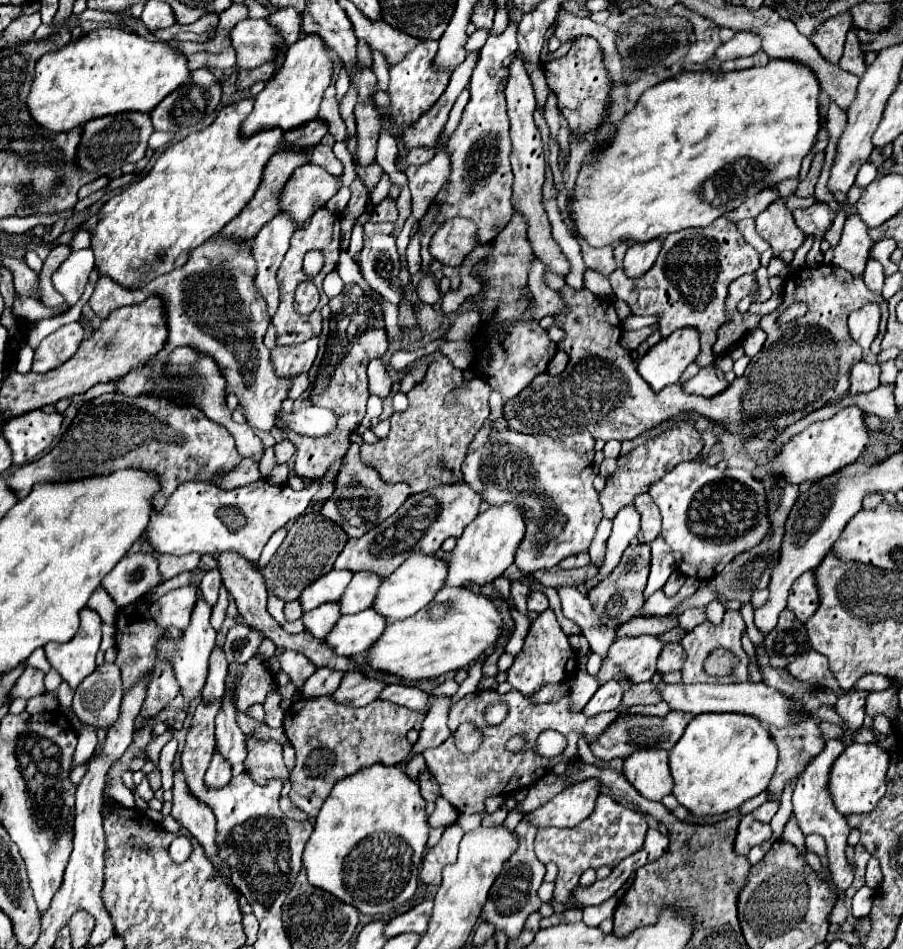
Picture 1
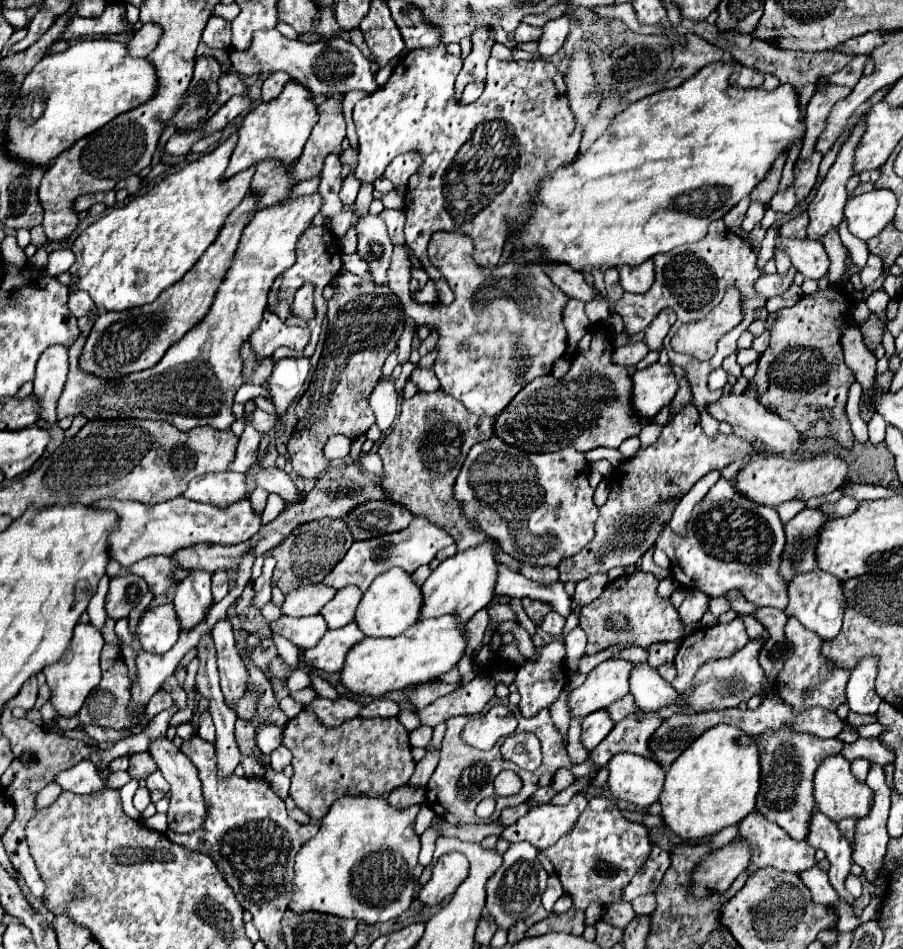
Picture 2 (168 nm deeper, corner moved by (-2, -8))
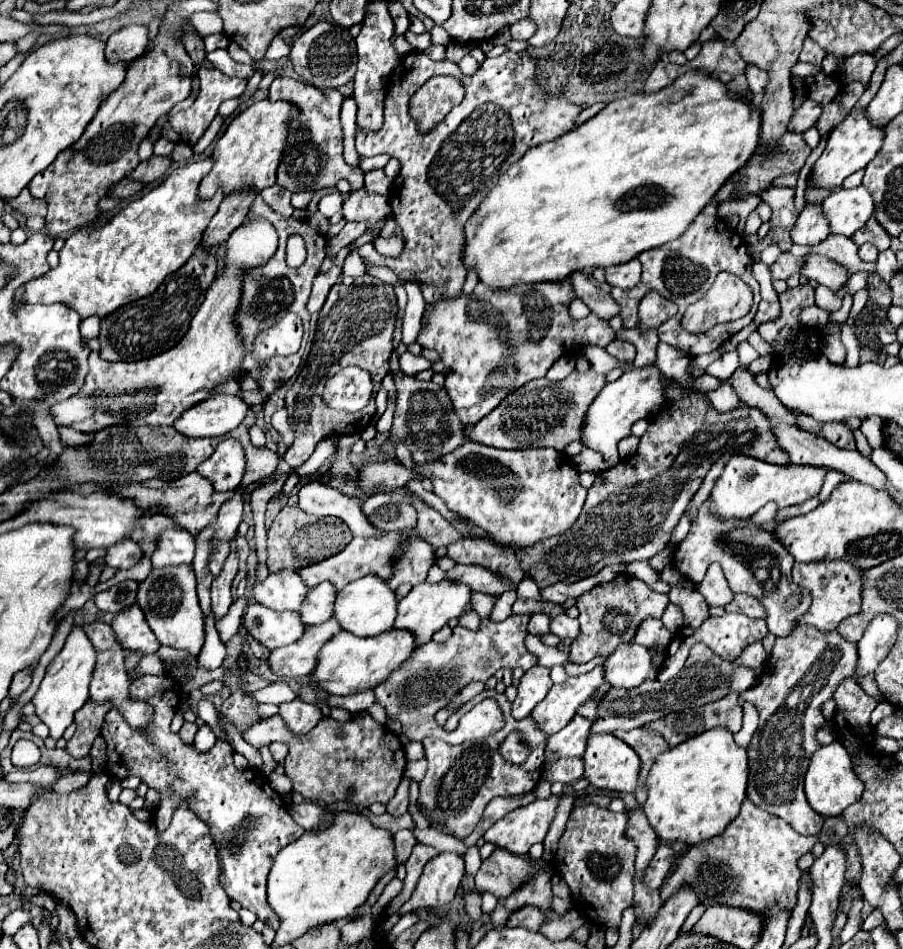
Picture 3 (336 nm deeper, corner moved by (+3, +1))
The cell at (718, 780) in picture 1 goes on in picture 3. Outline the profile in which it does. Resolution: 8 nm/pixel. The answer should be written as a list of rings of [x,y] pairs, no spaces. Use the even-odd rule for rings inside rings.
[[[713,727],[701,735],[695,735],[681,745],[661,753],[649,773],[647,779],[647,801],[643,805],[643,811],[655,829],[657,837],[661,839],[677,839],[683,843],[699,843],[705,839],[711,839],[739,815],[741,803],[745,799],[745,787],[747,787],[747,775],[749,775],[749,765],[747,765],[747,751],[739,747],[733,739],[733,733],[727,731],[727,727]]]

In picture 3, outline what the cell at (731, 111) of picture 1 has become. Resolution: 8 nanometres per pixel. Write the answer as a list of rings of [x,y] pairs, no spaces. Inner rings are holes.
[[[701,70],[687,71],[685,75],[677,77],[671,85],[657,93],[635,93],[623,99],[611,101],[603,111],[599,111],[593,119],[579,125],[575,131],[565,133],[563,137],[543,143],[539,147],[529,149],[517,163],[509,167],[507,173],[501,175],[499,183],[491,189],[485,197],[481,207],[473,213],[473,217],[465,225],[467,247],[465,247],[465,265],[467,269],[475,267],[479,279],[489,285],[491,289],[509,289],[517,283],[539,283],[539,281],[563,281],[571,271],[585,271],[597,267],[611,267],[621,265],[637,257],[641,251],[655,249],[665,245],[667,241],[677,239],[687,231],[691,221],[703,211],[703,207],[717,195],[719,187],[743,167],[759,147],[759,133],[761,133],[761,111],[759,107],[751,105],[745,97],[731,97],[726,85],[721,83],[714,75],[709,75]]]

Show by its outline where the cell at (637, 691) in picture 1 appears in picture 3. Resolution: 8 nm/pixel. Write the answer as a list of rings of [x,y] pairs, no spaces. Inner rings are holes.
[[[597,689],[595,693],[597,693],[595,697],[591,697],[583,707],[577,709],[577,713],[579,713],[581,717],[587,717],[587,719],[591,719],[591,721],[595,721],[595,715],[597,715],[597,709],[599,709],[599,699],[603,699],[603,695],[599,693],[599,689]]]

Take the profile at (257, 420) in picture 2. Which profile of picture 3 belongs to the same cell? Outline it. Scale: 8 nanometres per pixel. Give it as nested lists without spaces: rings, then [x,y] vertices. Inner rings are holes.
[[[215,395],[185,411],[175,427],[187,437],[219,437],[235,429],[247,413],[249,405],[241,397]]]

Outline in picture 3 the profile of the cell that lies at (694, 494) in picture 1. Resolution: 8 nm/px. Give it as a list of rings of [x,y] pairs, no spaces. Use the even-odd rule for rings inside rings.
[[[703,503],[699,507],[697,519],[691,523],[687,537],[675,549],[673,565],[683,577],[689,577],[697,585],[703,581],[705,571],[713,561],[717,561],[721,565],[721,569],[729,581],[729,587],[735,593],[753,595],[767,607],[767,627],[769,627],[769,633],[773,633],[777,637],[789,635],[793,629],[793,621],[797,617],[801,617],[811,603],[809,599],[803,599],[801,605],[797,605],[793,609],[785,607],[789,595],[793,593],[791,591],[793,589],[791,565],[795,559],[791,557],[787,547],[783,547],[783,543],[779,543],[779,539],[775,537],[773,531],[761,529],[751,519],[715,519],[715,515],[711,515],[711,509],[707,507],[707,503]]]

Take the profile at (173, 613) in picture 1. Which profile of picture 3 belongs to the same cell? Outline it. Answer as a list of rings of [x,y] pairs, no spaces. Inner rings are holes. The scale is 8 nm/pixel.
[[[129,607],[127,611],[121,611],[113,623],[111,623],[121,647],[125,649],[137,649],[141,653],[157,653],[159,639],[151,631],[141,607]]]

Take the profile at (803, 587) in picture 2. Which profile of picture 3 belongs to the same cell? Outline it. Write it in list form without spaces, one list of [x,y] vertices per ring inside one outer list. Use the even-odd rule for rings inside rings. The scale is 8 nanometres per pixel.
[[[815,561],[815,563],[793,563],[793,583],[799,589],[809,591],[811,607],[803,619],[795,621],[799,625],[811,625],[819,631],[835,629],[845,617],[859,613],[861,607],[861,571],[847,561]]]

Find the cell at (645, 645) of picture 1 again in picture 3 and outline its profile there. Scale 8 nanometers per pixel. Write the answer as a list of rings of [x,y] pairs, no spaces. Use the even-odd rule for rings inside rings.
[[[597,665],[589,673],[567,677],[565,683],[551,687],[547,697],[531,711],[531,715],[547,735],[553,735],[571,721],[577,709],[587,703],[603,683],[603,665]]]

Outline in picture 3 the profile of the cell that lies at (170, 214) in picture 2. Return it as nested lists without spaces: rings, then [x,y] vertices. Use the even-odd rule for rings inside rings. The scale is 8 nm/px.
[[[211,157],[179,167],[157,187],[151,187],[143,197],[125,205],[119,213],[115,213],[101,225],[97,223],[93,229],[81,227],[73,235],[69,235],[65,247],[59,251],[59,267],[19,287],[17,299],[27,303],[65,303],[67,307],[75,309],[81,315],[81,319],[85,319],[89,315],[105,317],[121,305],[151,295],[167,275],[175,273],[179,267],[187,263],[187,259],[201,243],[203,231],[207,229],[211,217],[217,213],[219,203],[225,197],[223,191],[217,191],[211,199],[199,201],[199,183],[211,171],[211,167],[213,167]]]

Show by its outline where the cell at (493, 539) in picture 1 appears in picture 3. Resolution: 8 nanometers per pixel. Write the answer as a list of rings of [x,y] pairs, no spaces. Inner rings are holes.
[[[443,579],[439,583],[419,583],[415,585],[401,601],[399,601],[399,615],[395,619],[395,627],[397,629],[409,629],[415,633],[417,645],[423,645],[431,639],[431,635],[435,631],[439,631],[443,625],[449,623],[449,619],[461,617],[463,611],[467,609],[467,605],[471,603],[471,587],[467,587],[465,583],[455,583],[453,579]]]

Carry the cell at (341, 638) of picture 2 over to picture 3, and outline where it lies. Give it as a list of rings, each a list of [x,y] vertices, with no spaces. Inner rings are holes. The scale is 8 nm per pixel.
[[[329,619],[315,627],[305,627],[305,633],[299,641],[295,641],[287,647],[275,649],[269,655],[271,671],[277,675],[283,675],[287,679],[311,675],[323,643],[327,643],[327,639],[335,637],[339,631],[341,631],[341,627],[339,627],[337,619]]]

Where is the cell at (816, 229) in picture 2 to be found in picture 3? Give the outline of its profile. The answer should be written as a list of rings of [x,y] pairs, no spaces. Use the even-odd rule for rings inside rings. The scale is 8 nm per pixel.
[[[805,203],[795,227],[791,229],[793,243],[817,245],[819,241],[827,239],[827,235],[829,235],[829,223],[827,215],[823,215],[823,207],[819,203]]]

